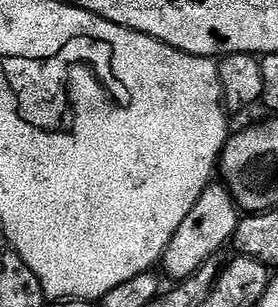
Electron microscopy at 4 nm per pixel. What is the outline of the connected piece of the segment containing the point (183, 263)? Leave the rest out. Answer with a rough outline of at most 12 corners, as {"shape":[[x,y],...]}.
{"shape":[[208,185],[162,267],[177,283],[231,243],[238,207]]}

